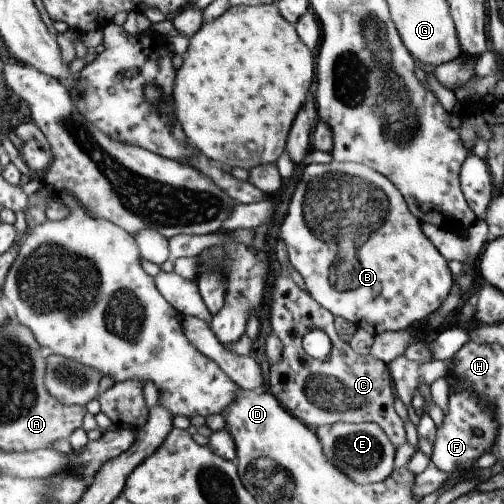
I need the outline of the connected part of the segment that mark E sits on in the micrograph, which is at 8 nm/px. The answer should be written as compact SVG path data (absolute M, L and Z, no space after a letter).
M338 422L316 427L315 436L322 443L323 452L333 466L355 484L383 482L393 472L394 448L388 436L375 423L351 424Z

